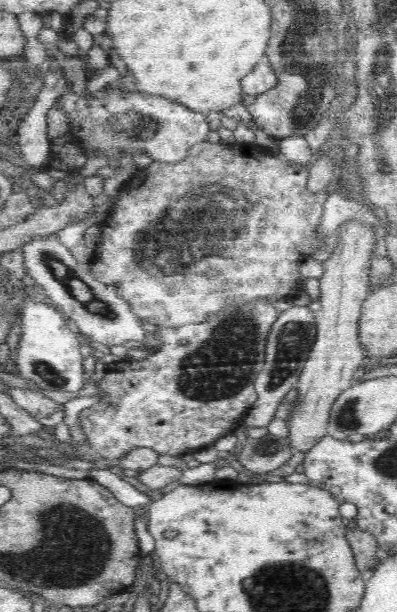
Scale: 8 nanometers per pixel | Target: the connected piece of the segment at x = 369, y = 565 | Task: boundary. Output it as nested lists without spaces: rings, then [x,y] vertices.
[[[358,527],[351,529],[351,531],[346,531],[346,541],[348,545],[351,545],[356,566],[362,574],[362,579],[369,581],[375,571],[375,567],[381,563],[381,561],[378,561],[380,551],[378,542],[371,533],[362,531]]]

